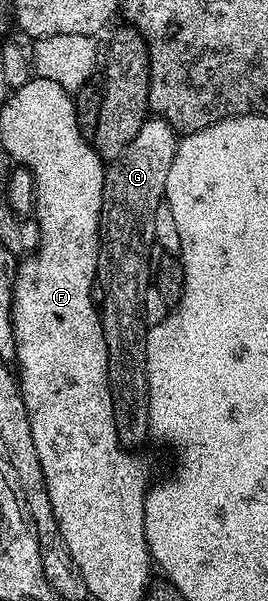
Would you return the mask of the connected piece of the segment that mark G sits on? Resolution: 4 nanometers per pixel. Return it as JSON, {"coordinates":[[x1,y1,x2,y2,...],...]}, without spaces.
{"coordinates":[[159,119,144,122,142,131,134,135,130,147,117,161,107,166,104,174,104,190,102,191,102,211,100,212,100,250,98,251,98,267,96,275,99,288,104,288,104,302,99,302,100,322,106,335,106,351,108,352,108,386,112,392,116,430,120,436,121,446,140,445,149,440,148,416,148,372,146,371,146,335,149,324,144,320,144,292,150,288,150,278,154,273,154,256,152,249,156,245,154,235,154,211,158,211,158,203,163,198,166,187,166,175,170,175,170,163,174,163,174,155,178,144,176,130]]}

